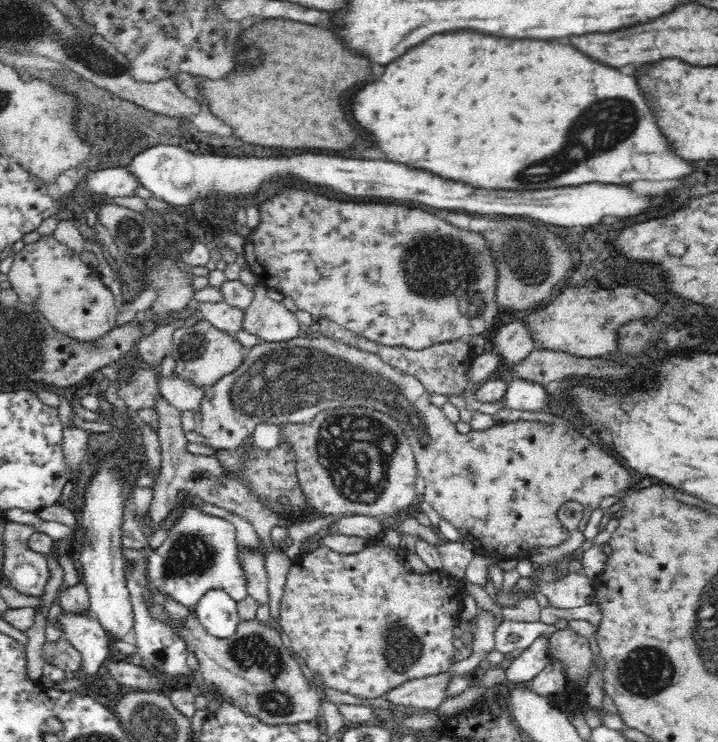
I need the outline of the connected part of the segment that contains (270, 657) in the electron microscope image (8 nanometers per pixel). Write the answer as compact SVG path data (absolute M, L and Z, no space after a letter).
M189 615L186 628L178 629L179 634L185 638L189 650L195 653L198 659L198 675L202 681L210 686L212 692L221 701L236 705L241 712L256 718L261 724L268 726L292 725L300 723L313 723L323 717L322 702L328 698L326 688L312 684L290 655L288 648L282 641L280 631L262 624L258 618L244 618L237 624L235 634L231 637L216 638L199 623L196 616Z

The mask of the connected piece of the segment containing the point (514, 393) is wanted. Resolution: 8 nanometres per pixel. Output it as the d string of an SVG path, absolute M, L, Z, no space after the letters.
M524 379L507 380L504 388L503 406L516 410L540 411L548 404L548 387Z

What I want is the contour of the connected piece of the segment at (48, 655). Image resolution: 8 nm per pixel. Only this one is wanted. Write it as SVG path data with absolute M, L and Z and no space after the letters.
M61 636L56 642L45 640L40 646L40 657L44 664L54 665L63 671L72 671L77 674L80 670L80 652L72 641Z

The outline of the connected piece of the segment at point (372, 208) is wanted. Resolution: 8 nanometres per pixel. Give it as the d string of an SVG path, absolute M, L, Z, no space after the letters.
M282 190L276 198L272 197L258 206L260 222L252 234L248 235L243 245L247 269L256 275L272 293L281 296L290 296L294 300L297 310L306 310L311 315L319 318L330 319L360 336L369 338L393 347L406 347L412 350L422 350L433 344L455 341L464 337L481 335L493 324L500 307L494 302L494 288L496 288L496 271L492 265L492 259L488 255L488 249L484 246L484 239L478 237L478 233L468 230L454 230L444 220L434 218L432 214L418 210L418 208L406 208L406 206L382 206L382 204L352 204L348 200L326 200L322 196L316 196L312 192L302 190Z

